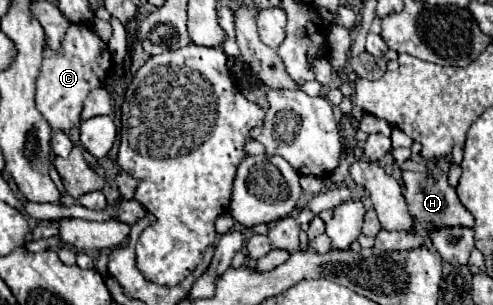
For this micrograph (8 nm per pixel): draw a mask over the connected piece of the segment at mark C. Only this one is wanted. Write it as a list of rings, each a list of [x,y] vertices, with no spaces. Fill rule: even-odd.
[[[70,24],[58,50],[44,46],[44,60],[36,82],[36,106],[54,130],[70,130],[80,122],[82,102],[90,90],[104,86],[112,70],[108,42],[96,36],[88,24]]]

